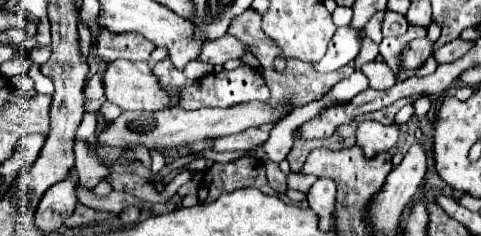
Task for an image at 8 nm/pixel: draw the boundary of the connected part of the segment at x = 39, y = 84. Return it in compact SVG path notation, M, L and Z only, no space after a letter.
M35 63L30 68L29 76L34 81L34 88L38 93L53 96L54 85L52 81L41 73L40 67Z

